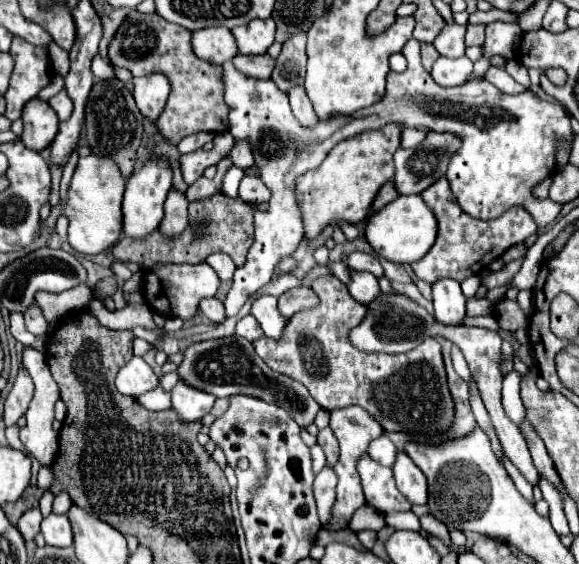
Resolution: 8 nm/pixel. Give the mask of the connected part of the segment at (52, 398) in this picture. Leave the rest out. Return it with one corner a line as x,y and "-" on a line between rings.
23,347
21,351
21,363
25,365
25,369
29,371
29,375
33,377
35,383
35,395
29,403
29,409
25,413
27,417
27,425
21,427
19,431
19,439
25,445
25,449
45,467
49,467
49,463
53,463
55,455
57,455
57,433
53,430
53,421
55,421
55,401
59,399
59,387
55,383
55,379
49,373
49,367
45,363
45,355
41,351
33,351
31,347

